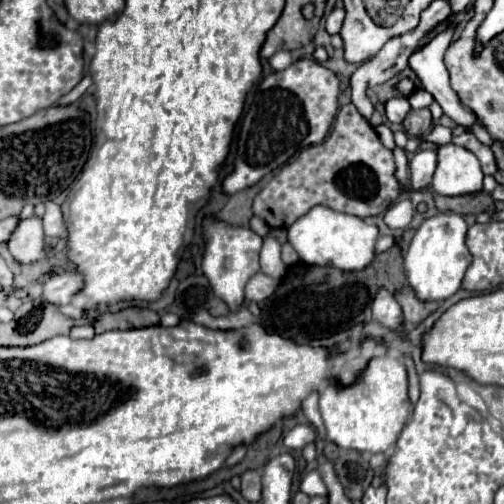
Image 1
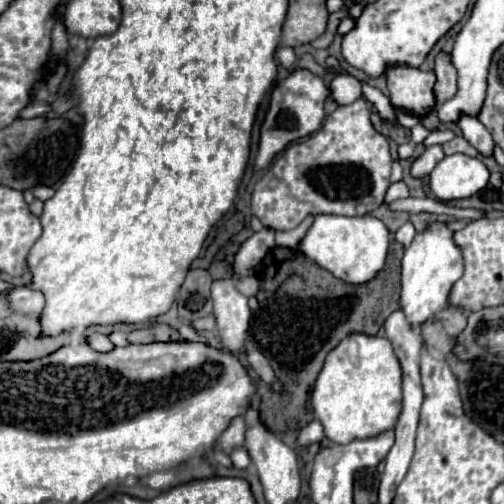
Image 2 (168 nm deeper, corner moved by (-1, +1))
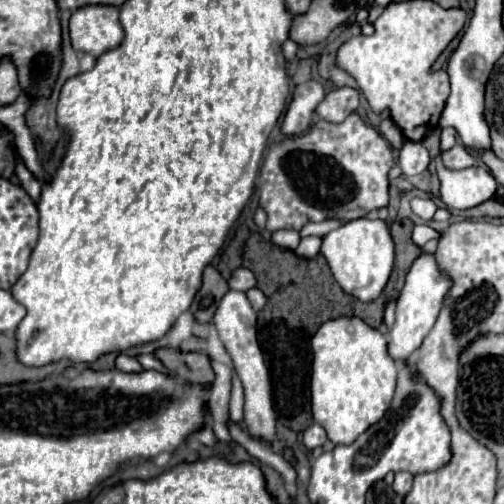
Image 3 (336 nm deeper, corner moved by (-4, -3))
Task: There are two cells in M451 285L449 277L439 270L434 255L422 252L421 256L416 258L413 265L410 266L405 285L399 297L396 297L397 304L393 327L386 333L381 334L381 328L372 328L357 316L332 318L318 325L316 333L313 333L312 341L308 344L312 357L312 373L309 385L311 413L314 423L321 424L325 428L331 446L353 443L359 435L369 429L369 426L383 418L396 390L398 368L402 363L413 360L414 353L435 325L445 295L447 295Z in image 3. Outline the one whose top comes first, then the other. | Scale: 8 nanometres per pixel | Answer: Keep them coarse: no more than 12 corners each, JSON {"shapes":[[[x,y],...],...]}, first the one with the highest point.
{"shapes":[[[434,255],[413,261],[396,297],[387,353],[411,362],[451,280]],[[357,316],[318,325],[311,413],[331,446],[389,408],[401,363]]]}

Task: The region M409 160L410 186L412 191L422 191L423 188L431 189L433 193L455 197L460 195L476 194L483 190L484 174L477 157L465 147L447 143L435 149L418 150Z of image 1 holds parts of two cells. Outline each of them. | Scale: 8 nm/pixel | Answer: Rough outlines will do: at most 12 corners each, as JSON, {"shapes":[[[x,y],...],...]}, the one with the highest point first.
{"shapes":[[[453,142],[438,147],[430,189],[455,197],[483,190],[477,157]],[[418,150],[409,160],[412,191],[430,189],[437,150]]]}

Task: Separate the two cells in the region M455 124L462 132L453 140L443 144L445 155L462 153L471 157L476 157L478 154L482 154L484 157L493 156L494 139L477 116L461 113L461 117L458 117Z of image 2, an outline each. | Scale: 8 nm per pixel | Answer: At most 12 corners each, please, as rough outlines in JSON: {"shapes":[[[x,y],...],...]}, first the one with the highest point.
{"shapes":[[[461,113],[455,124],[484,157],[493,156],[494,139],[477,116]],[[461,135],[444,143],[445,155],[462,153],[471,157],[479,154]]]}

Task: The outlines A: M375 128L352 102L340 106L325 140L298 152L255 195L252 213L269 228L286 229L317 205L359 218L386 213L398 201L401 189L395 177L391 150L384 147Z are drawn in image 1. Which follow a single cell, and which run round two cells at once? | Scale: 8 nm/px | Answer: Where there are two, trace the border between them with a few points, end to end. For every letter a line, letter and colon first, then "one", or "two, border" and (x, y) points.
A: one

